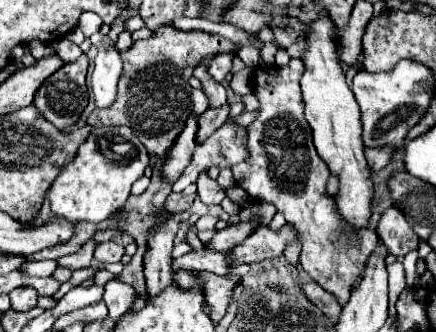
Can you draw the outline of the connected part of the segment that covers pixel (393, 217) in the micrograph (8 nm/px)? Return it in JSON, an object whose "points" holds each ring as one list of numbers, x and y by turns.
{"points":[[390,206,378,222,376,228,378,238,384,242,384,246,388,248,388,252,392,256,406,256,408,252,416,250,420,244,420,238,414,234,412,226,404,220,402,212,394,206]]}

